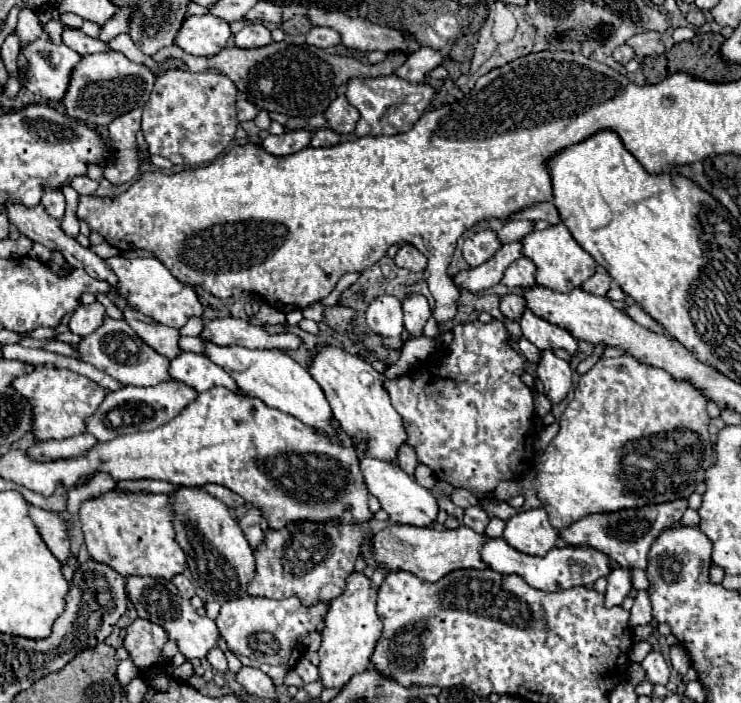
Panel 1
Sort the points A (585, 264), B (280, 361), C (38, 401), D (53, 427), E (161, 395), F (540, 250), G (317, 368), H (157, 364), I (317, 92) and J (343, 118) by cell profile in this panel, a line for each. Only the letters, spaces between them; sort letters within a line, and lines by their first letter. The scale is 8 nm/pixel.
A F
B
C D
E
G
H
I
J

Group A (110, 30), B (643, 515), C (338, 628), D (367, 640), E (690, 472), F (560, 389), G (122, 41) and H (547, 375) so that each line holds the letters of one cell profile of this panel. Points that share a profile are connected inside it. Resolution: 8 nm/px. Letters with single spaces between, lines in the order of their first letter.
A
B
C D
E
F H
G

